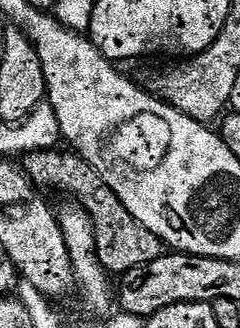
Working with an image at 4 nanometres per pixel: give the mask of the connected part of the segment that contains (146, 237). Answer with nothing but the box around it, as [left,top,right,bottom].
[24,150,163,274]

